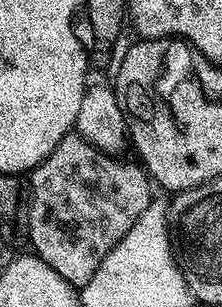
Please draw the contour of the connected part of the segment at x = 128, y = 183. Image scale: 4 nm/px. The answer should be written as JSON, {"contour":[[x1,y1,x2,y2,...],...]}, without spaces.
{"contour":[[74,131,27,177,29,245,51,271,59,271,74,287,85,286,91,275,99,271,99,263,135,227,135,219,147,211,155,197,149,174,136,160,116,159]]}

